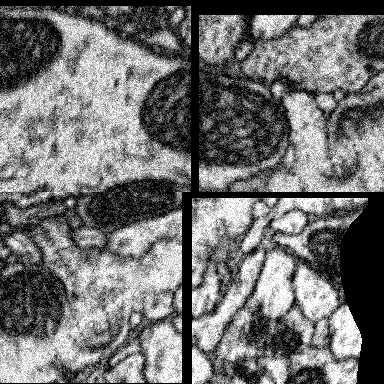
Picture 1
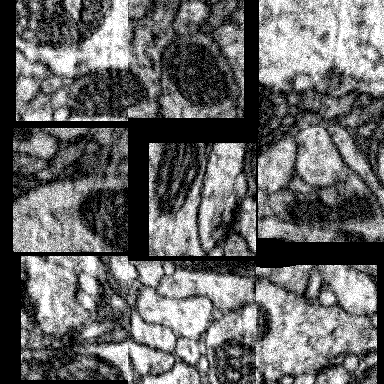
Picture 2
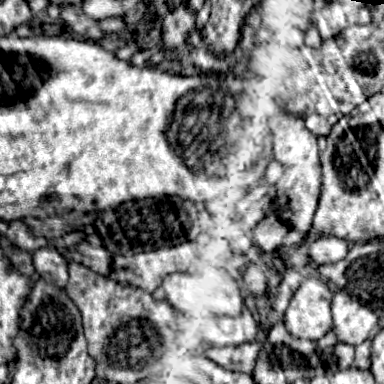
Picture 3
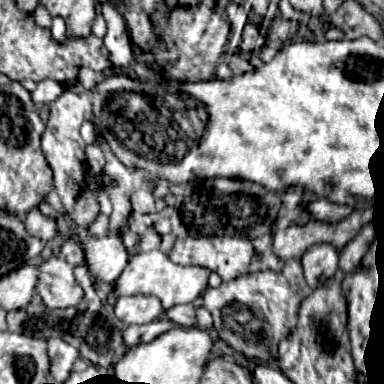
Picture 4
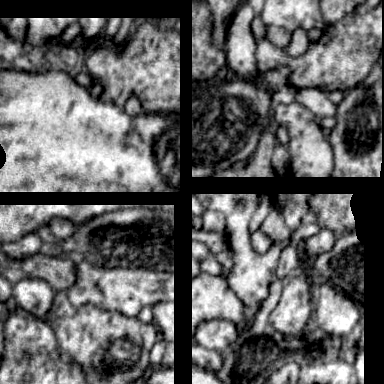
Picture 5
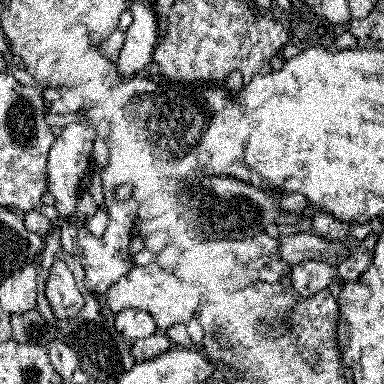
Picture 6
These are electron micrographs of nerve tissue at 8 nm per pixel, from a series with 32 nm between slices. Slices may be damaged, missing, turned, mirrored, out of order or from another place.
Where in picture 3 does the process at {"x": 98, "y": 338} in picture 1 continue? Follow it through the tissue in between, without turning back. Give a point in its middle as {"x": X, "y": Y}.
{"x": 125, "y": 334}

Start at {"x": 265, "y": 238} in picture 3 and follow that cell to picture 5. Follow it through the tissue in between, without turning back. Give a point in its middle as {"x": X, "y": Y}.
{"x": 272, "y": 226}

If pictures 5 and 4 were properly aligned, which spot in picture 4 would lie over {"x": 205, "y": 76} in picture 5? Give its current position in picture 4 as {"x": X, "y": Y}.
{"x": 157, "y": 77}

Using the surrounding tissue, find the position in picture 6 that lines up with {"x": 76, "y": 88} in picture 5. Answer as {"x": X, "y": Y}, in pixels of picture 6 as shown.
{"x": 293, "y": 61}

